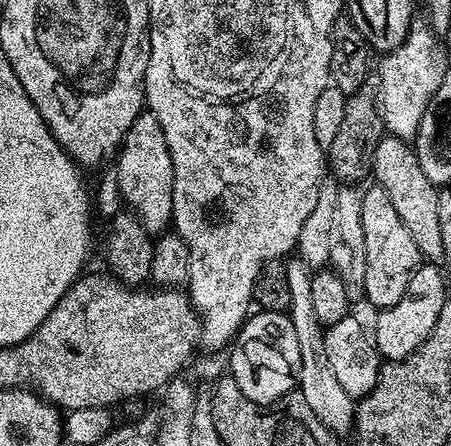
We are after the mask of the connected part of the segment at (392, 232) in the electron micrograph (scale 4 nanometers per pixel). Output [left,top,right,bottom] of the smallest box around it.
[362,186,423,310]

